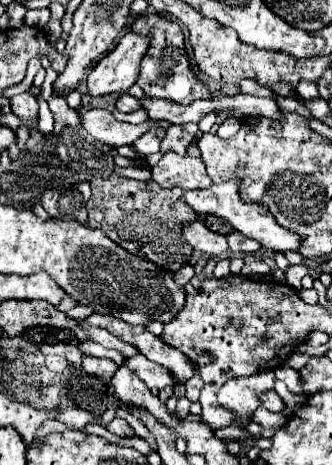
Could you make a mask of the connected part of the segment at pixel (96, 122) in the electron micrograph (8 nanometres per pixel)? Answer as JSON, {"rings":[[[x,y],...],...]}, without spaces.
{"rings":[[[92,108],[84,114],[80,114],[80,120],[82,120],[82,128],[86,128],[86,132],[90,136],[94,136],[98,142],[104,142],[108,146],[130,144],[136,138],[140,138],[146,130],[150,130],[152,126],[162,126],[162,128],[170,126],[170,122],[166,122],[166,120],[142,122],[138,126],[118,122],[110,110],[102,110],[102,108]]]}

